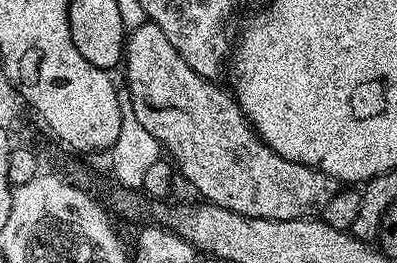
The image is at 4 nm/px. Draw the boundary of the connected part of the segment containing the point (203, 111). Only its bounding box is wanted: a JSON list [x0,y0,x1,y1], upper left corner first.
[122,21,338,220]

